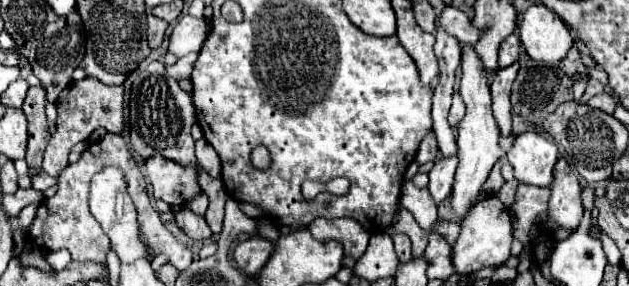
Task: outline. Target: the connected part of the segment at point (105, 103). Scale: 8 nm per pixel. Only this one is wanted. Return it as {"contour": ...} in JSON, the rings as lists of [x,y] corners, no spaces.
{"contour":[[[86,77],[82,81],[74,81],[70,83],[62,93],[60,99],[56,101],[58,105],[58,119],[56,119],[56,133],[52,135],[46,151],[44,151],[44,163],[42,163],[42,171],[46,171],[50,177],[58,177],[60,171],[68,165],[68,153],[70,149],[88,139],[88,135],[98,129],[104,127],[110,133],[120,133],[122,131],[122,85],[104,85],[98,79]]]}

